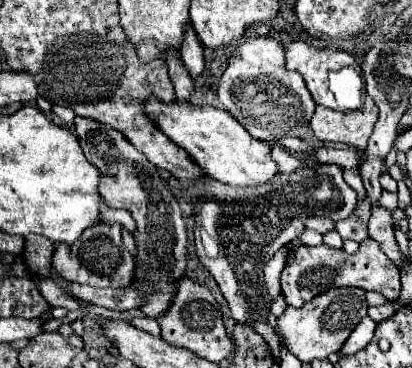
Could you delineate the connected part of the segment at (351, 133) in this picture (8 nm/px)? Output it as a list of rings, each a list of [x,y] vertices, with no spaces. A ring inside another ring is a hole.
[[[364,96],[360,108],[352,112],[336,112],[316,106],[312,116],[312,130],[320,140],[344,142],[356,148],[366,148],[366,140],[378,120],[378,108],[370,96]]]

